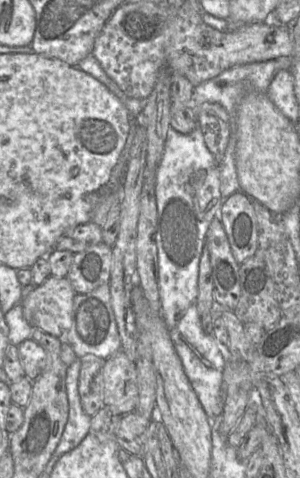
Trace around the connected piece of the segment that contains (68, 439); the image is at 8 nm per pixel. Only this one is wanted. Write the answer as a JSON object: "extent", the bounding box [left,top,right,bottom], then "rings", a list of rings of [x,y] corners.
{"extent":[53,358,91,456],"rings":[[[81,358],[75,359],[67,368],[66,391],[69,416],[61,439],[53,455],[62,456],[77,447],[91,430],[91,416],[85,413],[79,394]]]}

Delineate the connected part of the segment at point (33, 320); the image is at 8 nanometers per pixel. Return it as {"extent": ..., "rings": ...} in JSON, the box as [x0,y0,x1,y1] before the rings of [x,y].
{"extent":[20,276,75,339],"rings":[[[49,276],[22,298],[20,304],[24,318],[32,328],[64,339],[72,325],[75,294],[66,277]]]}

